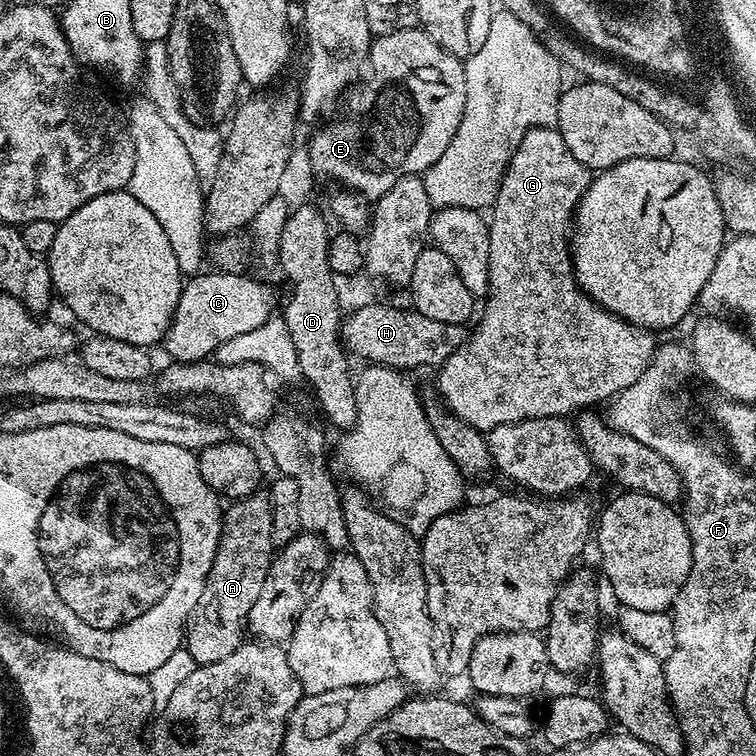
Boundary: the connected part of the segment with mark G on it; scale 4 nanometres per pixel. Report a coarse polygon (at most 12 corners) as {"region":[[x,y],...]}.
{"region":[[529,128],[490,206],[484,317],[439,365],[487,434],[603,405],[658,343],[580,289],[590,170]]}

